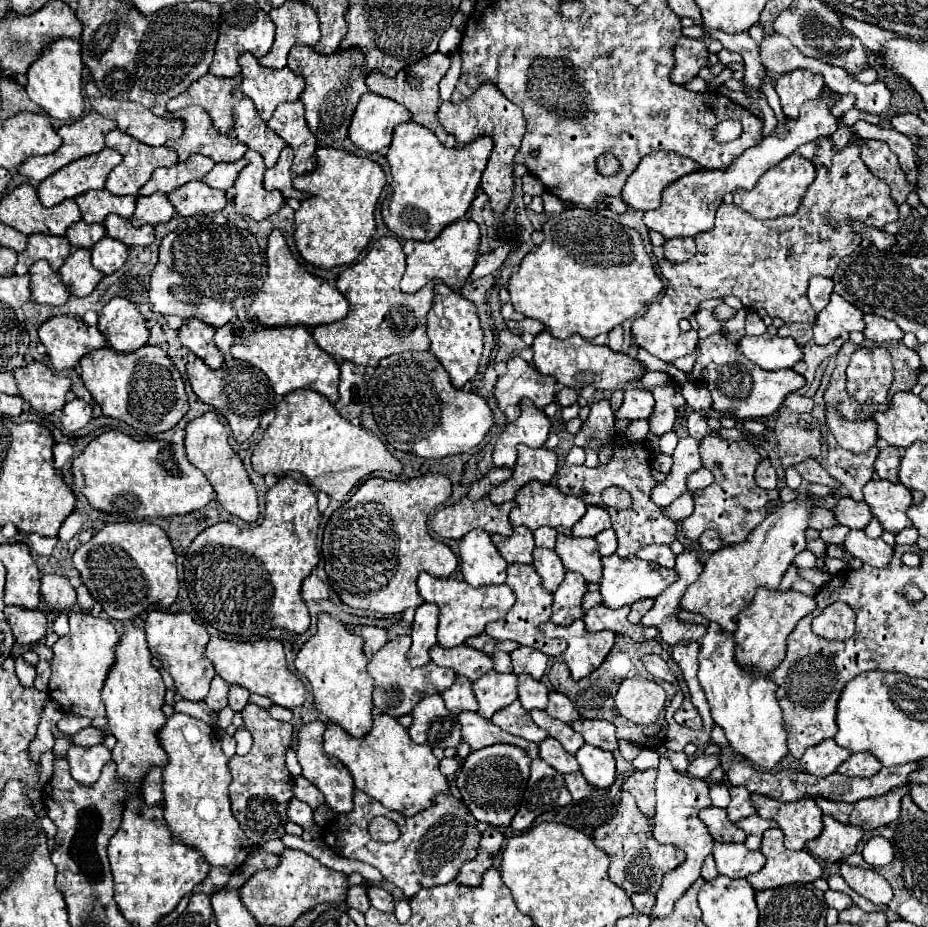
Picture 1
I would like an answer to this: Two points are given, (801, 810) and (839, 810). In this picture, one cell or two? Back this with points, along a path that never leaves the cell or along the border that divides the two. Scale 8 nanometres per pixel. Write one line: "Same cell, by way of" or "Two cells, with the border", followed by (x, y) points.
Two cells, with the border (815, 799), (815, 802), (819, 805), (819, 808), (823, 811), (824, 815)

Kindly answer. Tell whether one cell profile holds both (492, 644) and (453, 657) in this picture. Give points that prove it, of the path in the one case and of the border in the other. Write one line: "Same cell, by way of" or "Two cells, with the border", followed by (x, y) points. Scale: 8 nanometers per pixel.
Two cells, with the border (464, 645), (470, 646), (471, 648), (476, 648), (477, 650), (481, 650), (481, 652), (485, 652), (485, 654), (492, 656)

